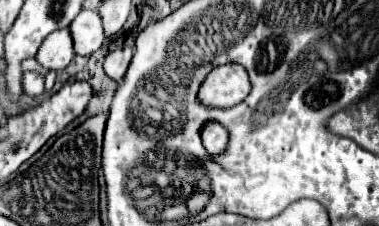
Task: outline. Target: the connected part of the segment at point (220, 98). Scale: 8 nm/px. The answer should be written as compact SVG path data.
M239 64L215 68L201 84L199 100L209 106L235 106L251 92L249 74Z

